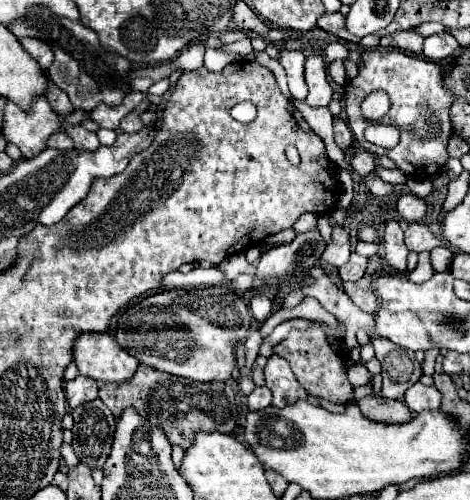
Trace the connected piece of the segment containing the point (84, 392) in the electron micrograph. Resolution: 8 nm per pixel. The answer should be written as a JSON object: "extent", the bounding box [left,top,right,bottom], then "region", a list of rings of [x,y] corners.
{"extent":[65,375,99,409],"region":[[[83,375],[65,383],[65,397],[67,397],[67,403],[71,409],[77,409],[77,407],[97,399],[97,391],[99,391],[97,381],[83,377]]]}

